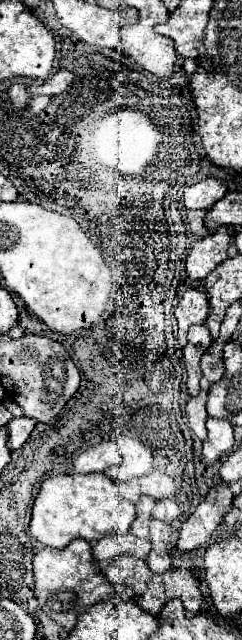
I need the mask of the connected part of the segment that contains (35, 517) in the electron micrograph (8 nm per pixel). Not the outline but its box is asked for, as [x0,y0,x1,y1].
[30,475,134,549]

